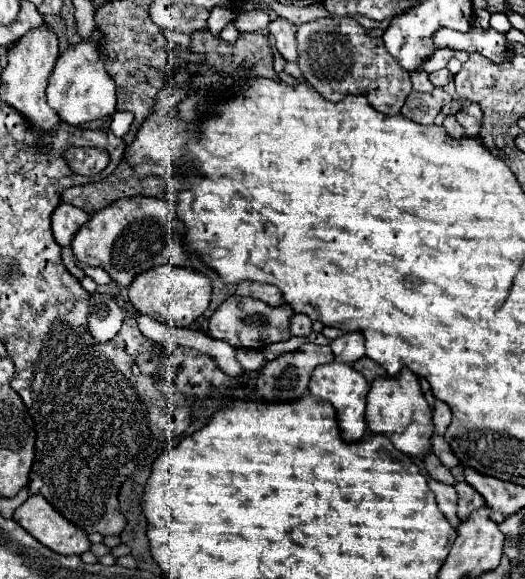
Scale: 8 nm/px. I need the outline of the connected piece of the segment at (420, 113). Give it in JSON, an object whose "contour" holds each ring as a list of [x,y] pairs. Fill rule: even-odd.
{"contour":[[[435,88],[433,92],[411,92],[401,108],[401,114],[409,120],[415,120],[419,124],[433,124],[433,118],[441,112],[441,106],[449,104],[451,96]]]}

